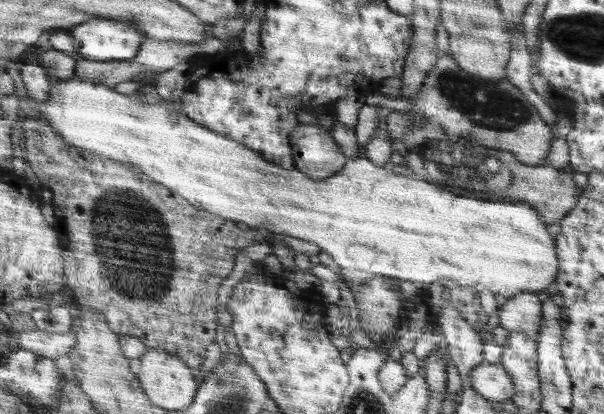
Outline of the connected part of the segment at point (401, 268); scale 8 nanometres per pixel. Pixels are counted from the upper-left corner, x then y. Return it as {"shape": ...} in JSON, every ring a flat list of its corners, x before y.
{"shape":[[75,77,70,80,57,80,52,84,52,94,50,100,46,104,37,102,39,110,42,114,41,118,46,119,53,129,59,132,61,137,64,137,66,142,76,145,87,152,101,156,104,159,122,160,128,162,130,166,138,168,140,172,148,174,152,180,158,180,158,184,162,184,165,188,186,196,186,200,190,200,190,204,202,207,208,212,214,212,218,216,225,217,232,221,241,221,248,225,249,228,260,229,266,228,270,232,276,232,281,236,288,235,300,238,300,240,307,240,319,246,322,251,327,252,332,256,332,260,341,268,339,274,342,276,344,283,348,287,358,287,369,283,375,278,393,278,394,281,411,282,416,289,429,290,430,284,434,282,442,282,452,280,460,286,470,286,472,288,487,289,494,294,502,294,506,297,514,295,521,295,524,292,540,293,540,290,546,290,550,286,550,282,557,280,560,274,560,261,557,256,557,246,554,246,554,240,550,238,548,230,542,221,541,214,534,206,525,203,510,203,509,201,485,201,478,197,470,197,462,194,455,194,448,189,442,189,438,185,434,185,429,181,425,181,415,176,400,175,394,173,390,167,381,167,375,165,368,157,365,156,365,150,360,147,358,158,349,160,345,166,335,176,328,179,313,179,307,177,304,173,297,169,285,170,280,165,272,164,264,158,258,156,252,149,246,148,246,145,239,144,232,140,231,137,224,133,214,132,206,125,198,124,190,117,187,117,174,106,167,103,148,104,143,103,138,97,132,95,124,95,114,91,113,87,102,84,100,80,90,80,89,78]]}

